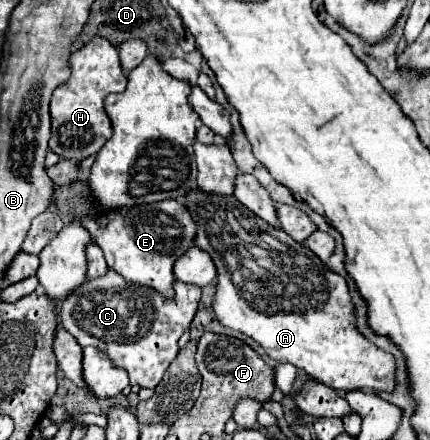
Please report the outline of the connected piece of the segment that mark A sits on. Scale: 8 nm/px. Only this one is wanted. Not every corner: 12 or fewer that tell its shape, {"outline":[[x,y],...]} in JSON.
{"outline":[[192,189],[218,321],[336,391],[392,393],[346,279],[270,193]]}

